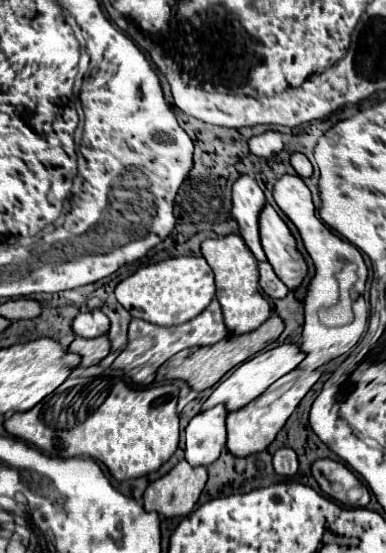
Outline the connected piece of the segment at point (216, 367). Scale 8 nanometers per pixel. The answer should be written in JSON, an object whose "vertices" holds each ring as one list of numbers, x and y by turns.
{"vertices":[[273,314,267,322,263,322,257,330,249,332,249,334,241,334,241,336,229,336,229,338,223,338,221,342,213,344,213,346,199,346,199,348,187,348,179,354,175,354,173,358,169,358,159,370,157,370,157,378,155,382,159,380,173,380,173,378,179,378,179,380,185,380,195,392,201,392,201,390,207,390,211,388,213,384,217,384,231,368,239,366,241,362,245,362,247,358,255,356,257,352,261,352,267,344,275,342,283,332,283,320]]}

